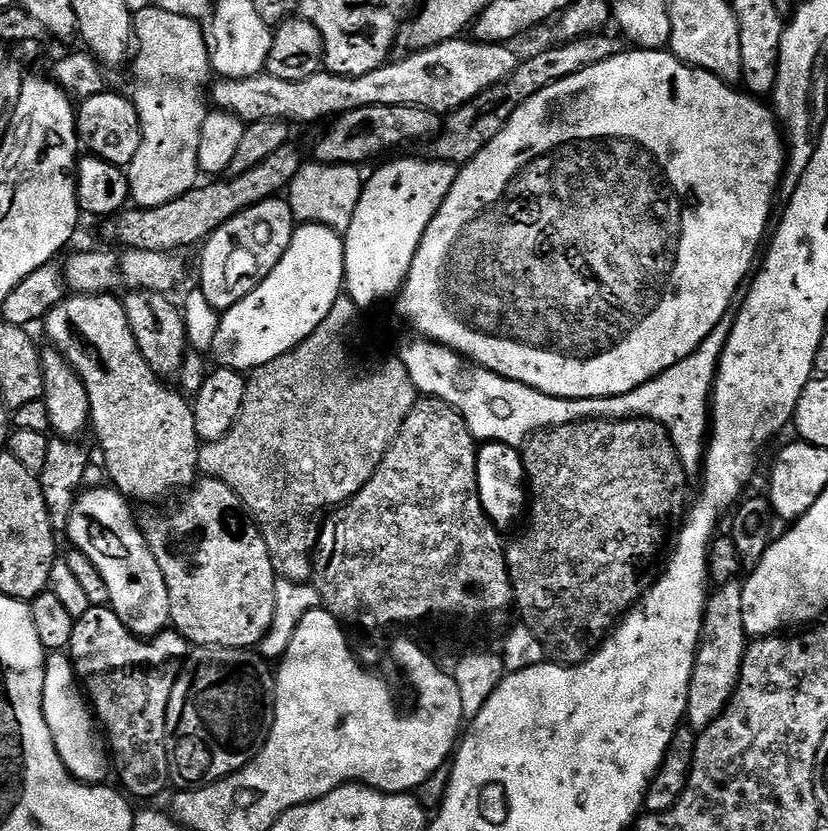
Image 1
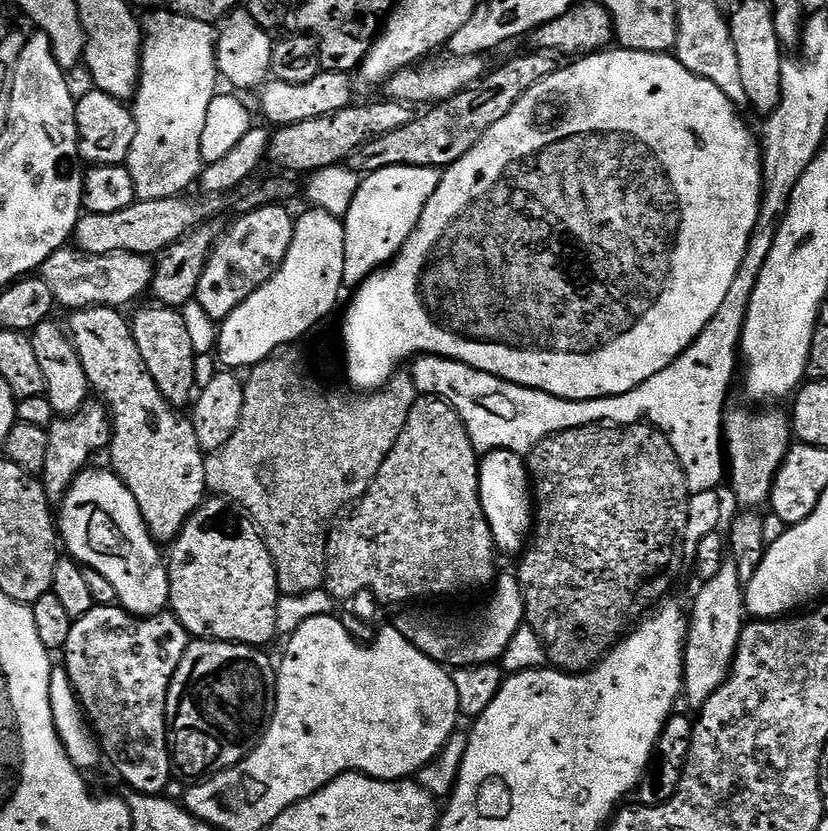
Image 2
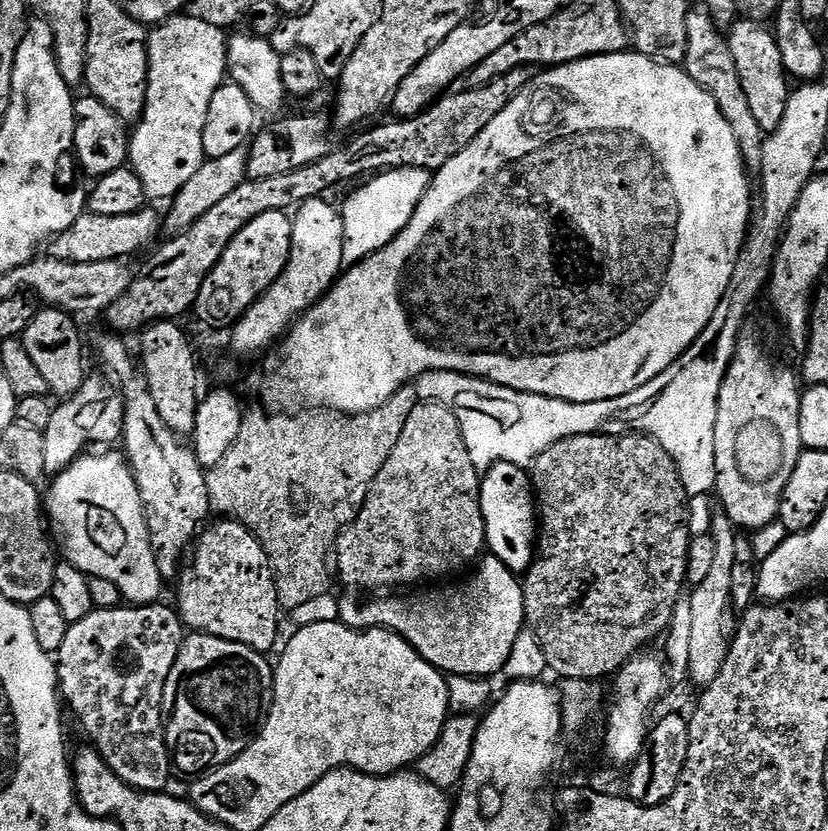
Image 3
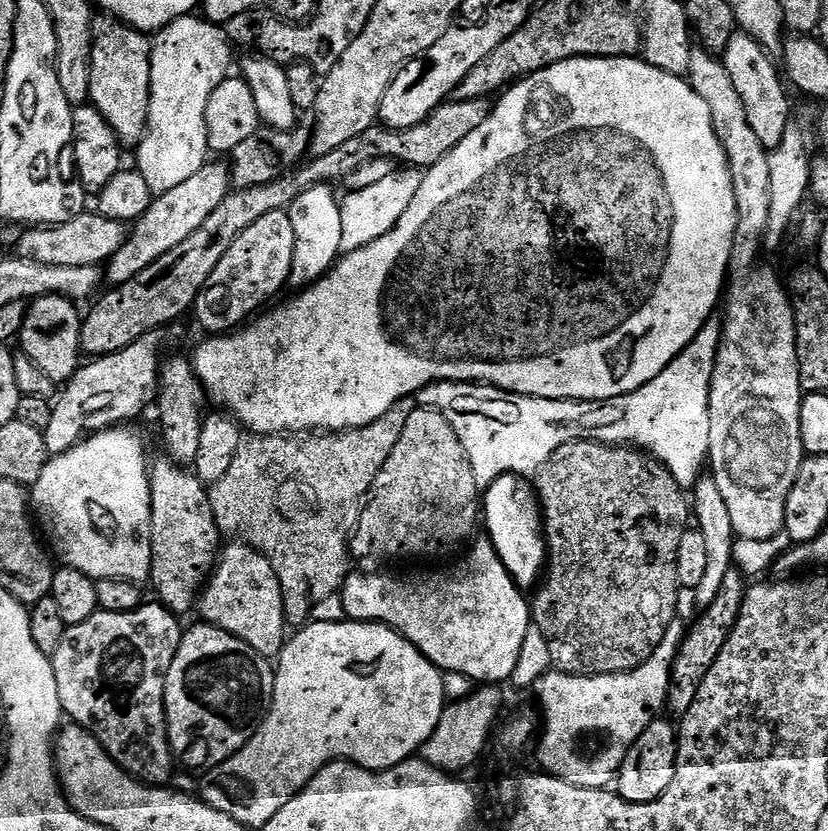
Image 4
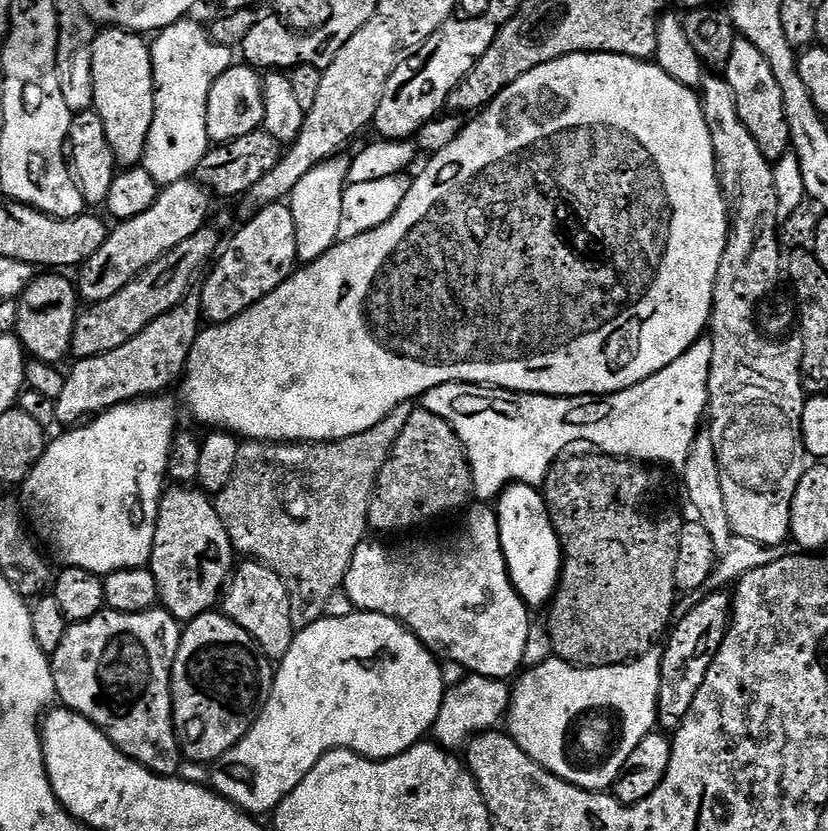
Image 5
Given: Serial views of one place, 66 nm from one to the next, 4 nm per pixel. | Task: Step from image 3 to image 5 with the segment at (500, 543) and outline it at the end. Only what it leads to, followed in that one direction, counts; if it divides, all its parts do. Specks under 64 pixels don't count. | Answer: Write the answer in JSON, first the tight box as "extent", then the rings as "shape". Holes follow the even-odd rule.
{"extent":[494,484,562,609],"shape":[[[509,484],[500,493],[494,507],[512,585],[529,609],[543,609],[556,593],[562,563],[558,534],[552,525],[543,491],[531,484]]]}

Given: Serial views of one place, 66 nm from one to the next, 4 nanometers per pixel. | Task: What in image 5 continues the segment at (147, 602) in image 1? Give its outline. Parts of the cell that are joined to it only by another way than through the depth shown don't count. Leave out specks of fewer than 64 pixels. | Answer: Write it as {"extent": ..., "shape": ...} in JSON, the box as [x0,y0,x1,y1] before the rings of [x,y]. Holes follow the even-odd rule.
{"extent":[19,394,178,574],"shape":[[[157,394],[131,404],[119,404],[109,408],[106,412],[99,413],[95,418],[89,419],[79,426],[69,427],[67,430],[64,430],[64,433],[53,444],[51,441],[45,447],[42,458],[36,463],[34,470],[30,470],[30,474],[24,479],[24,483],[19,489],[19,492],[21,491],[20,500],[24,503],[25,513],[23,512],[23,515],[30,525],[31,531],[41,541],[44,539],[48,543],[49,549],[47,548],[47,551],[49,553],[52,551],[58,559],[64,560],[60,562],[63,562],[67,567],[90,570],[97,574],[107,574],[117,572],[118,570],[126,570],[127,568],[143,568],[151,561],[152,547],[154,546],[154,530],[156,529],[156,520],[158,518],[158,510],[160,509],[160,498],[166,491],[168,459],[172,453],[172,442],[175,440],[178,431],[178,425],[176,425],[176,404],[170,397],[171,395],[168,394]]]}

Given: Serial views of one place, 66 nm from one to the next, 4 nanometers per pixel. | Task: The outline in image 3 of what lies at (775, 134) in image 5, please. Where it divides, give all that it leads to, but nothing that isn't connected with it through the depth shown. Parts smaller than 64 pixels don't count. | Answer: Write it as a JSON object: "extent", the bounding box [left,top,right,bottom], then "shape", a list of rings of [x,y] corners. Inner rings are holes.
{"extent":[726,18,790,134],"shape":[[[756,18],[737,19],[726,39],[730,54],[734,54],[734,66],[738,66],[738,78],[742,78],[742,90],[746,94],[750,110],[754,113],[758,126],[762,126],[767,134],[776,129],[778,122],[782,122],[782,114],[786,114],[790,77],[782,66],[782,50],[778,50],[773,29],[764,24],[767,23]]]}

